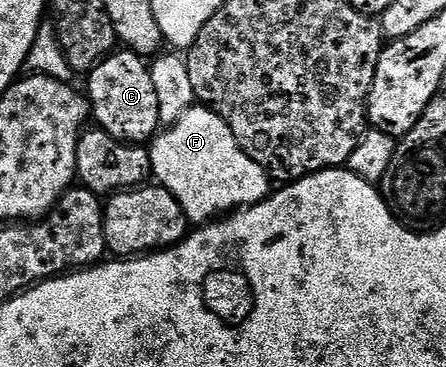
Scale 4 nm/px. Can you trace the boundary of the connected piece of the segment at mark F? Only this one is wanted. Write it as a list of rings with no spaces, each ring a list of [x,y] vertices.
[[[194,106],[189,112],[182,114],[182,118],[178,118],[176,124],[161,131],[151,141],[150,151],[155,183],[170,190],[170,194],[178,198],[178,206],[182,206],[193,225],[203,226],[215,221],[221,214],[234,212],[238,208],[248,208],[251,204],[262,202],[270,194],[270,177],[267,170],[258,166],[254,158],[247,156],[234,138],[230,126],[217,112],[207,106]]]

